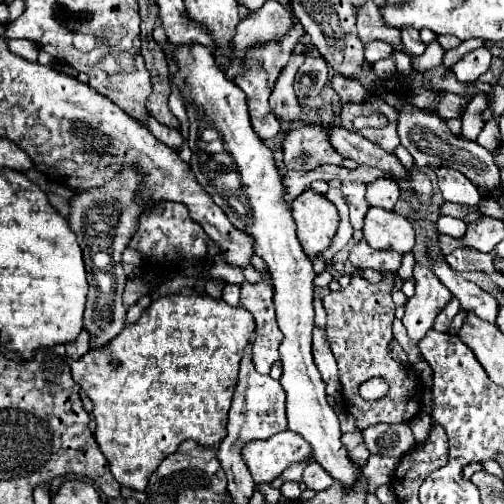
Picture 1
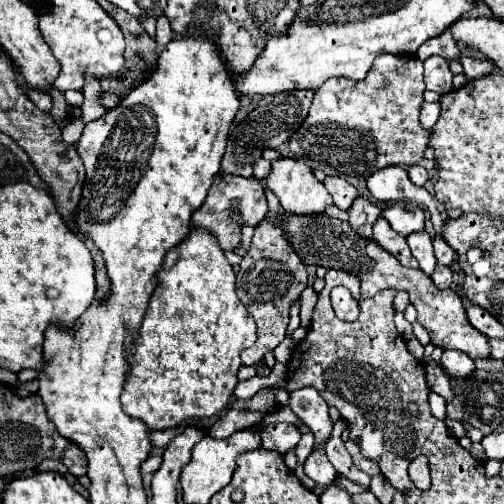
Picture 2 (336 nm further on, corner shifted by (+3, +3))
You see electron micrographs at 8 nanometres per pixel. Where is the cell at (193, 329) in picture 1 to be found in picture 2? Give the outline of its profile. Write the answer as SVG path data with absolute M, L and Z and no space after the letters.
M191 231L177 247L169 249L163 269L157 273L157 287L149 299L139 337L131 343L131 375L121 395L123 411L141 419L149 429L163 431L179 425L185 419L205 419L221 413L235 385L241 367L241 351L257 341L255 321L235 293L235 273L223 255L221 247L207 235L207 231Z

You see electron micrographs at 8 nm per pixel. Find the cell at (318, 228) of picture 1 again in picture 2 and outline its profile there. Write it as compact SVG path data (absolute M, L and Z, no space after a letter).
M283 157L281 161L273 161L271 165L273 169L271 169L271 175L265 179L265 185L277 195L277 199L281 201L283 209L289 215L319 215L333 205L333 197L329 195L325 185L313 175L307 163L297 161L293 157Z

